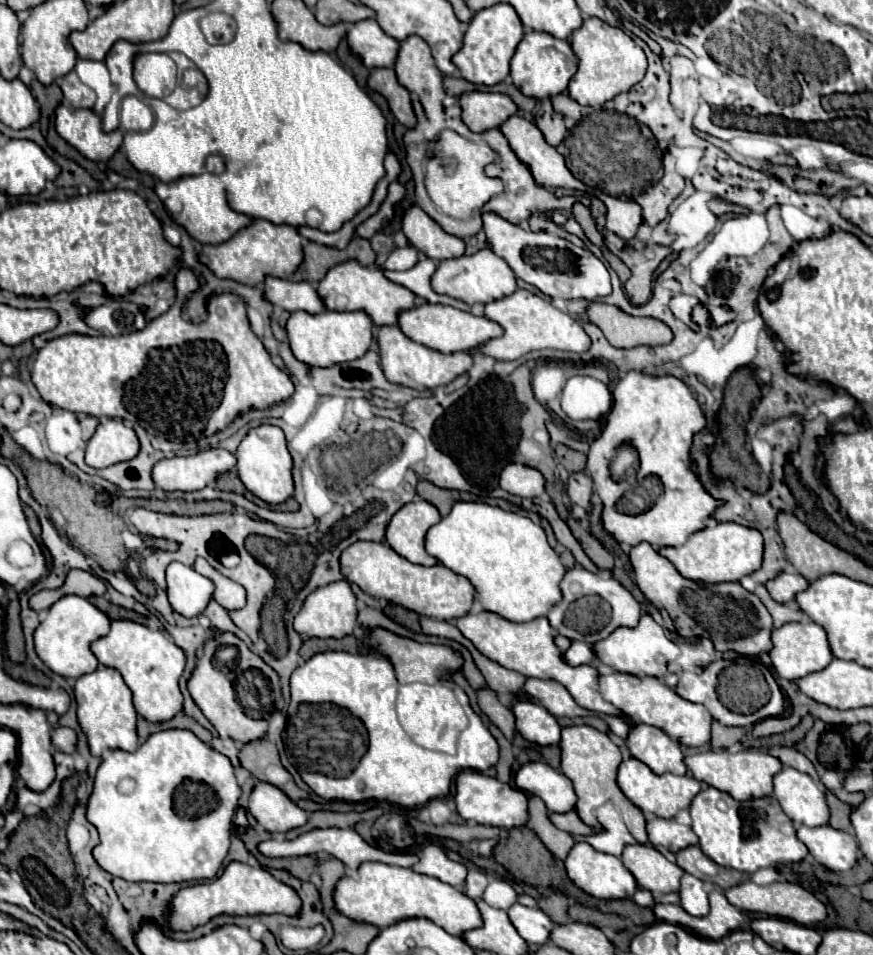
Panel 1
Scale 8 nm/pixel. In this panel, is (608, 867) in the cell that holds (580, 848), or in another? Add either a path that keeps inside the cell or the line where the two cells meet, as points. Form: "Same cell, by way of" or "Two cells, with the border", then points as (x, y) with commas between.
Same cell, by way of (594, 862)

